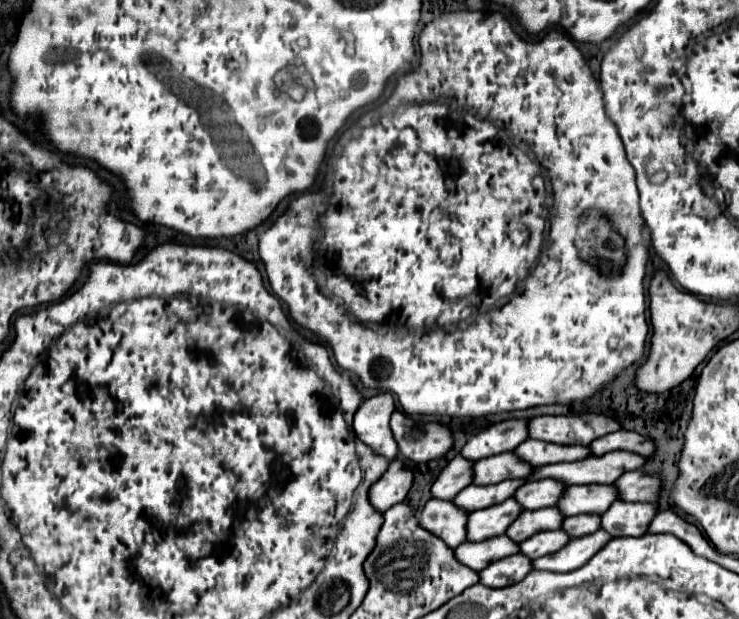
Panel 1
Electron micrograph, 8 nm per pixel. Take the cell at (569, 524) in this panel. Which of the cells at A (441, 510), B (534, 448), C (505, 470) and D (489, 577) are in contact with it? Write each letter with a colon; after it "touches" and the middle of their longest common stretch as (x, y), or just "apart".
A: apart
B: apart
C: apart
D: apart

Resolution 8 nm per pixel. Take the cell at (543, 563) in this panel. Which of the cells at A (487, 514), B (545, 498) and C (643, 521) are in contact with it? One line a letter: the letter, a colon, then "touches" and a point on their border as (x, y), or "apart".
A: apart
B: apart
C: touches (606, 532)

